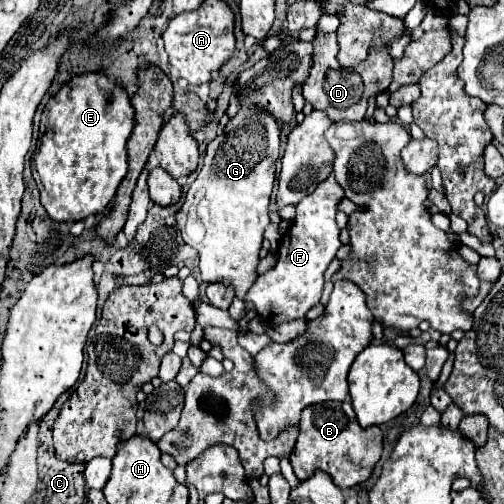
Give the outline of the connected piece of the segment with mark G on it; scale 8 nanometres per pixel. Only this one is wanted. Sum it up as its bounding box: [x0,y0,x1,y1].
[177,105,281,299]

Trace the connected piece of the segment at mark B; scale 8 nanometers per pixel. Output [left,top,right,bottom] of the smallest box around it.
[289,401,381,489]

